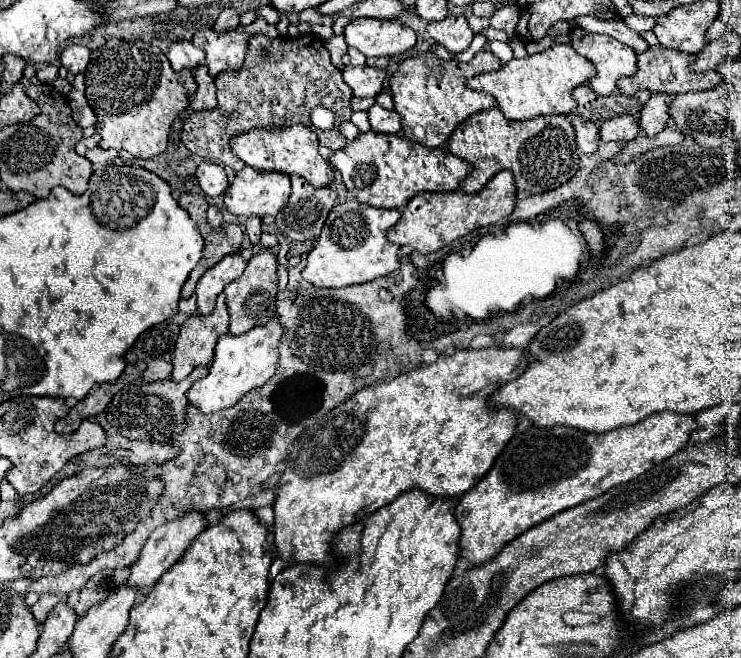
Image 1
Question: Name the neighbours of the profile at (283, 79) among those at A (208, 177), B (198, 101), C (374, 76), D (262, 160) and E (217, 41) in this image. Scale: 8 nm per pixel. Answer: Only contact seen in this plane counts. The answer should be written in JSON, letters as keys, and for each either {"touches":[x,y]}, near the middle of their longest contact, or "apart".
{"A":{"touches":[212,162]},"B":{"touches":[216,99]},"C":{"touches":[346,82]},"D":{"touches":[260,127]},"E":{"touches":[245,52]}}

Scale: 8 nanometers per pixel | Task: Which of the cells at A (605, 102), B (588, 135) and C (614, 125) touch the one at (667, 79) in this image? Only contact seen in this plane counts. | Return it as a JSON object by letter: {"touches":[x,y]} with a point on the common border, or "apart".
{"A":{"touches":[635,92]},"B":"apart","C":"apart"}

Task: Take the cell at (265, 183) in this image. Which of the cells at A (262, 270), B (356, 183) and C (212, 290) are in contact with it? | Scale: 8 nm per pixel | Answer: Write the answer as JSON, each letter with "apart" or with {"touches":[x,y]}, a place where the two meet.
{"A":"apart","B":"apart","C":"apart"}

